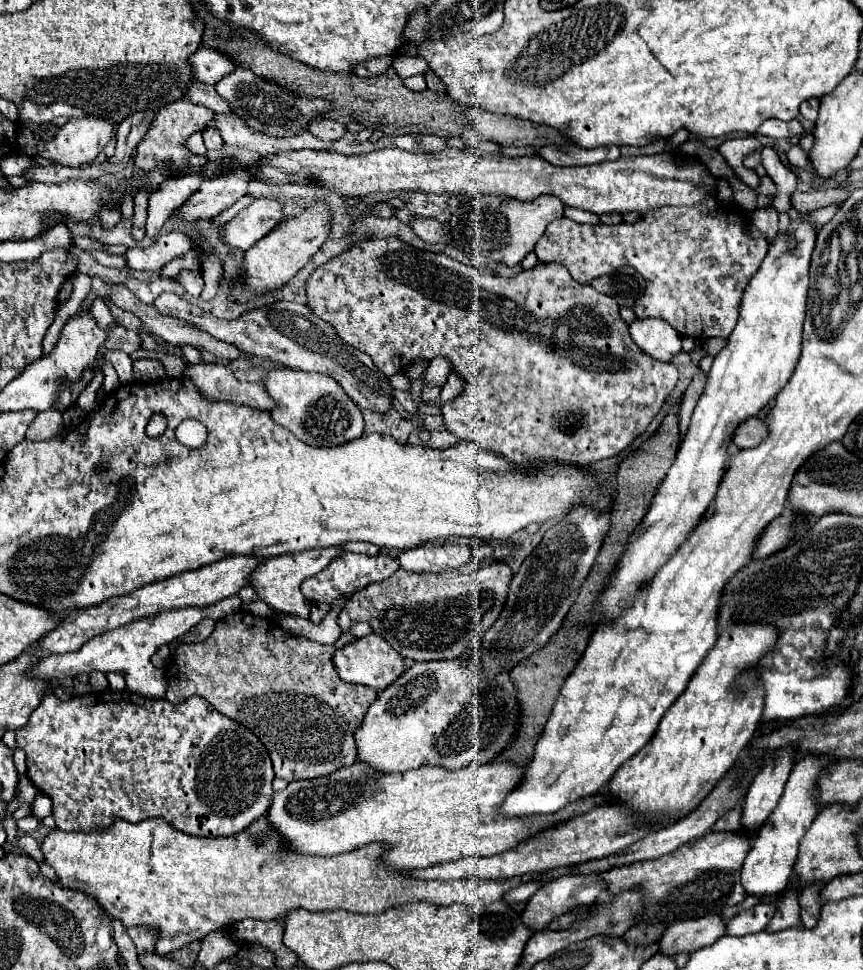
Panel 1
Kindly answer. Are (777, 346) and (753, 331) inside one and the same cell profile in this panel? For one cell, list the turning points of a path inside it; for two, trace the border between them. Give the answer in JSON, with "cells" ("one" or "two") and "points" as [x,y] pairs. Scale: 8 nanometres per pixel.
{"cells":"one","points":[[765,341]]}

